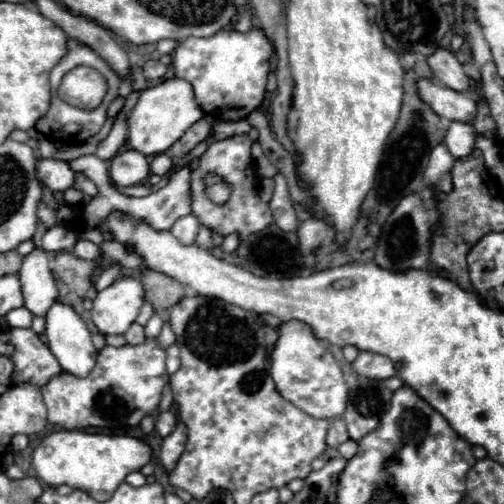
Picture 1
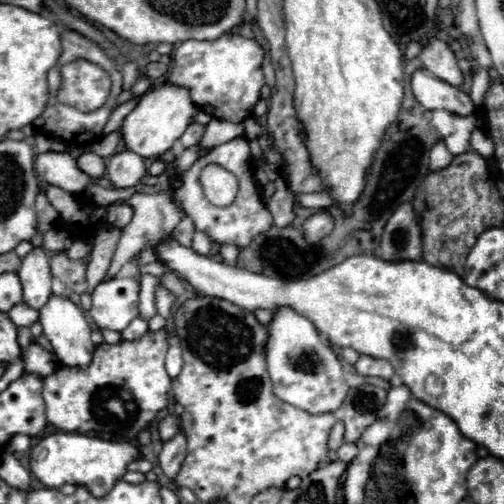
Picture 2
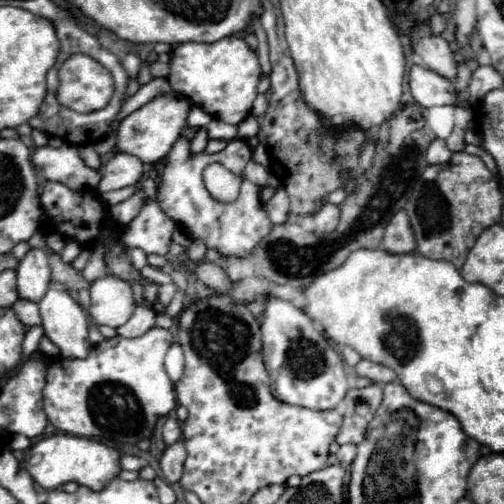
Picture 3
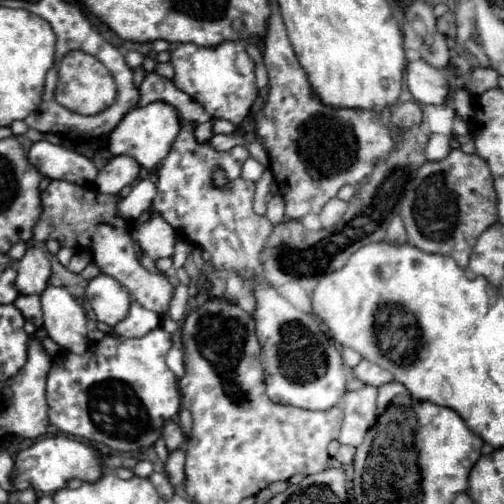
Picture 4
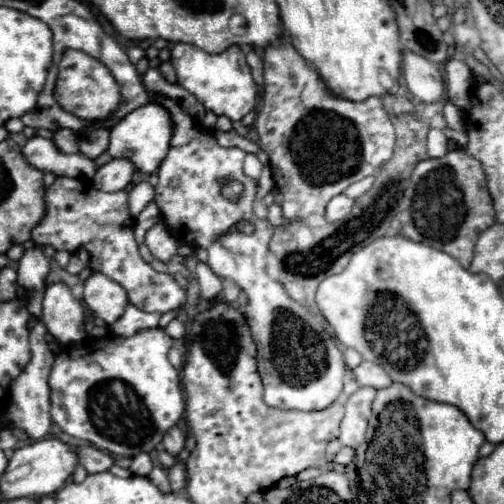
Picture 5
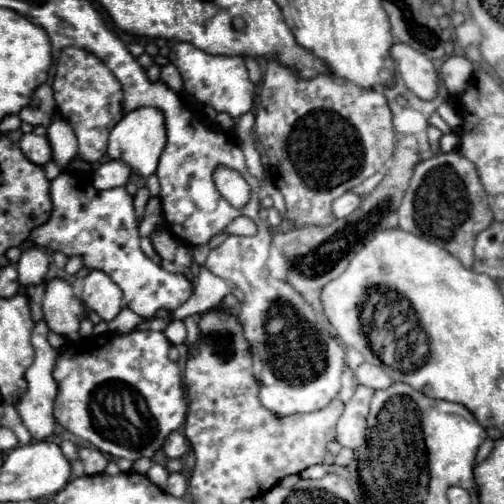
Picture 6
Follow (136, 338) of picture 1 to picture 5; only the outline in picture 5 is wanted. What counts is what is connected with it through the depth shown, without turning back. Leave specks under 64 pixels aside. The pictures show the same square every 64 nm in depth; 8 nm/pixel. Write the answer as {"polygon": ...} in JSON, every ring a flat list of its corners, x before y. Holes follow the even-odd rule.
{"polygon":[[128,304,124,316,120,320,116,320,116,324,108,326,108,330,116,336,134,336,140,330,156,328,160,317,159,313,144,312,144,310,136,308,134,304]]}

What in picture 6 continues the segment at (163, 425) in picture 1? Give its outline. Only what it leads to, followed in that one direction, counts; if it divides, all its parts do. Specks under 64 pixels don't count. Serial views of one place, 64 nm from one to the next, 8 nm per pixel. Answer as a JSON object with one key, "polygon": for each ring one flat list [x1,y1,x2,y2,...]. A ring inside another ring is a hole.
{"polygon":[[174,430,166,436,162,450,168,458,182,458,188,452,188,442,180,430]]}

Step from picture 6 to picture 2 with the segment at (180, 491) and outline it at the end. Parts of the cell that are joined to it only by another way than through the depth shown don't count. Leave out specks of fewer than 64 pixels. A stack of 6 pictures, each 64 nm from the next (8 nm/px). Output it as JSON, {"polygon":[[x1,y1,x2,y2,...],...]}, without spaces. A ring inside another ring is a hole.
{"polygon":[[178,432,174,438,166,440,164,446,162,446,162,452,160,452,160,468,162,472,172,480,176,478,182,462,184,462,184,456,186,456,186,436,182,432]]}

